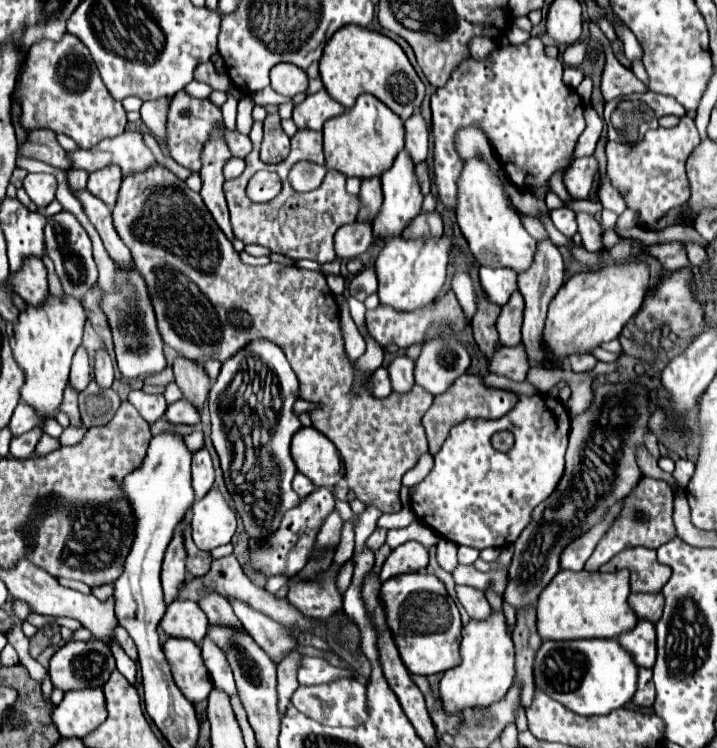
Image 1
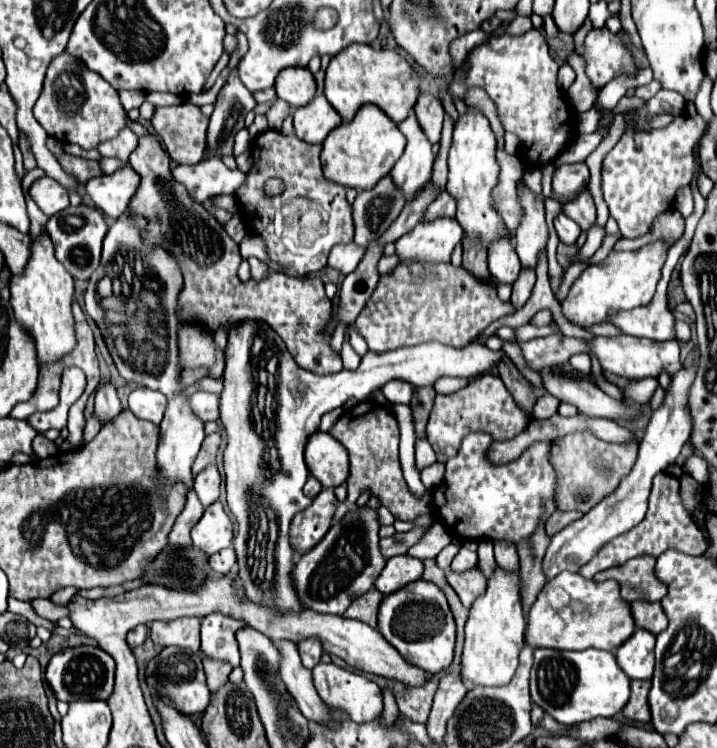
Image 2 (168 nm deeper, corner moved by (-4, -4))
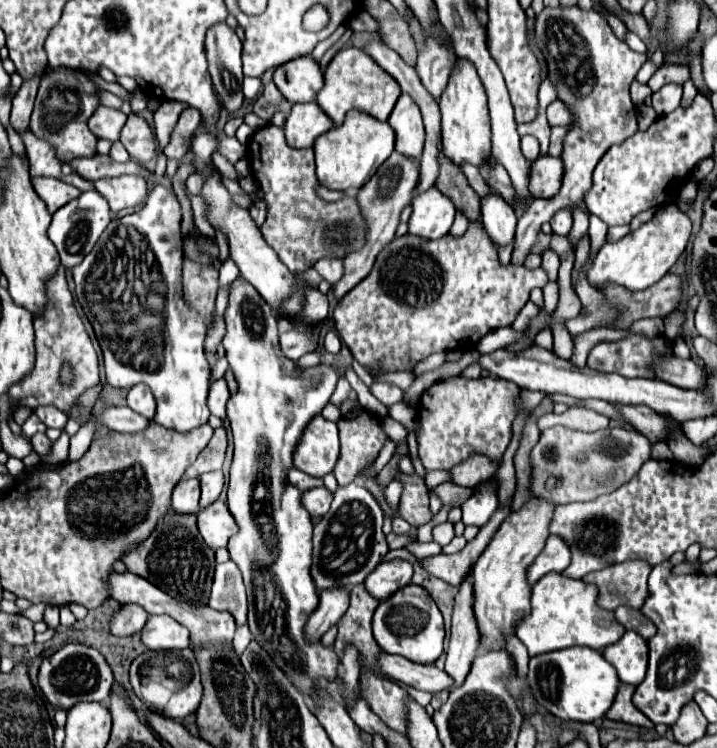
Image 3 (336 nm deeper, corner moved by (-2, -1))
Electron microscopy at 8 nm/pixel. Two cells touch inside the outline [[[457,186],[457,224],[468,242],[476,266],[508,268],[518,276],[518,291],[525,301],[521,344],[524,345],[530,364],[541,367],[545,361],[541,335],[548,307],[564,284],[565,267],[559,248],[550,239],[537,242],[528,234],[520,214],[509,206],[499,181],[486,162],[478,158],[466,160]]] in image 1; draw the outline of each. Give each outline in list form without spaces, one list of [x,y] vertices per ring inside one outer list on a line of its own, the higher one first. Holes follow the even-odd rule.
[[[478,158],[466,160],[461,170],[455,215],[478,267],[508,268],[518,276],[532,267],[537,241],[520,220],[520,214],[509,206],[503,189],[486,162]]]
[[[548,239],[537,242],[537,251],[532,267],[517,277],[518,291],[525,301],[521,344],[524,345],[530,364],[534,366],[541,367],[545,361],[545,350],[541,343],[541,335],[545,326],[550,301],[564,284],[564,269],[563,258],[559,248]]]

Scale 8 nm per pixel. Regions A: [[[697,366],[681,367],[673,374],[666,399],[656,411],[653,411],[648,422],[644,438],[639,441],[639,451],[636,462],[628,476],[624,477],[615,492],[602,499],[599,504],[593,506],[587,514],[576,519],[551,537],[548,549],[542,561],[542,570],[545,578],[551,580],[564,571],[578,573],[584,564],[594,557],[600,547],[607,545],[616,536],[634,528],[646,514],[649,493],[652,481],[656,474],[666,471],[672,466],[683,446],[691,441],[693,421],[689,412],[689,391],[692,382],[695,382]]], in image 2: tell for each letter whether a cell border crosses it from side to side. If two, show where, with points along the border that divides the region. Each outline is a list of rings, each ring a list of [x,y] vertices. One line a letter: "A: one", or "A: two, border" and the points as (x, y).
A: one

